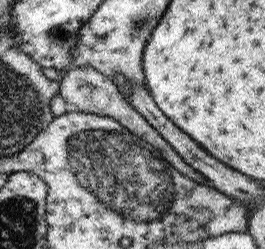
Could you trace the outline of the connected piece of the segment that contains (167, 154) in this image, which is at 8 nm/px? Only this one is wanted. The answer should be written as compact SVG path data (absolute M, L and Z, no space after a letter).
M71 68L65 71L64 77L60 81L60 95L66 103L72 103L77 107L77 111L85 113L101 114L101 116L109 116L117 120L123 127L127 128L131 133L139 136L142 140L151 144L155 149L159 150L159 156L163 160L167 160L177 171L183 173L200 183L201 185L211 185L210 181L196 169L193 169L179 155L169 142L131 105L127 99L121 95L117 85L111 82L110 78L104 77L98 70L94 68Z

